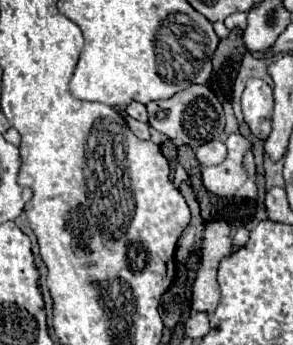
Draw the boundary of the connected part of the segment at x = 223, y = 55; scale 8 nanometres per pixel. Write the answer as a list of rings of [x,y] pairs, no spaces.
[[[233,29],[227,39],[221,39],[213,53],[213,75],[207,83],[221,101],[231,97],[231,83],[239,71],[241,57],[247,53],[241,41],[241,29]]]

